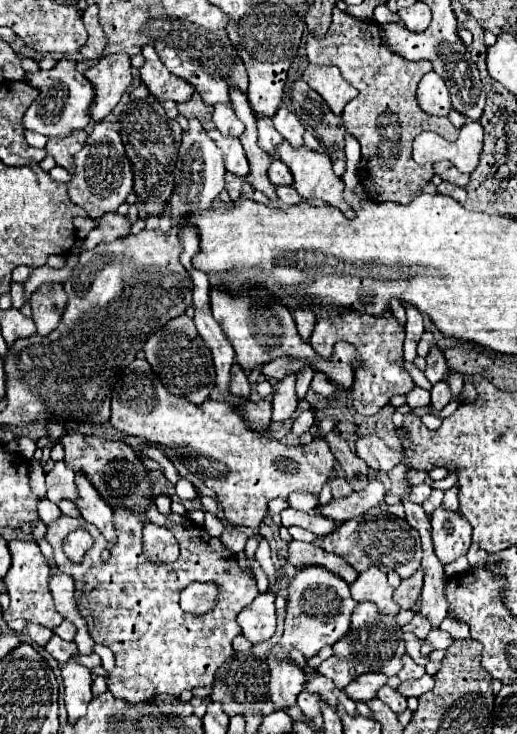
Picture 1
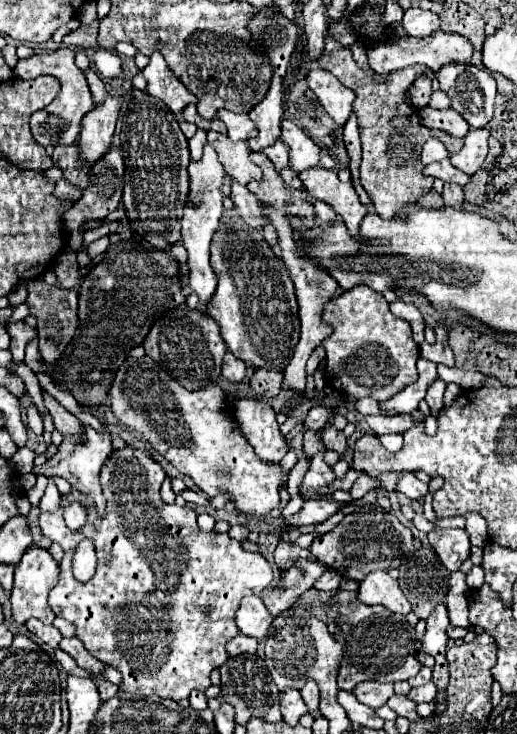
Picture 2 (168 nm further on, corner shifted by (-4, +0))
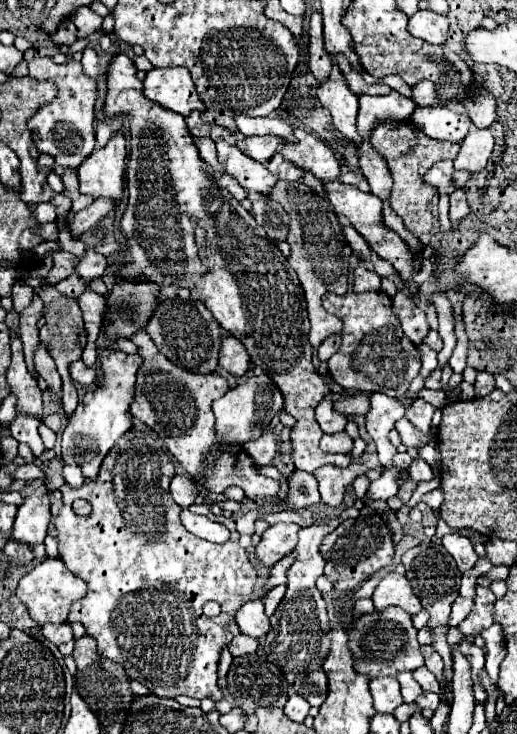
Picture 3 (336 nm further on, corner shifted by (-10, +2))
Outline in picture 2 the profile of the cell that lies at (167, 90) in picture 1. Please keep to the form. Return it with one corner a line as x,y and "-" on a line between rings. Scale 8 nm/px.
153,53
149,65
143,69
147,79
147,93
161,99
173,113
183,111
189,103
195,103
197,97
175,77
175,73
167,67
161,53

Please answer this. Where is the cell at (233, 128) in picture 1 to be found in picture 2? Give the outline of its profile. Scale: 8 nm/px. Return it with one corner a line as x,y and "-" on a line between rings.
219,109
217,117
227,125
229,129
229,137
233,141
247,141
251,137
257,135
257,127
255,123
249,119
247,113
231,113
231,111
225,111
225,109

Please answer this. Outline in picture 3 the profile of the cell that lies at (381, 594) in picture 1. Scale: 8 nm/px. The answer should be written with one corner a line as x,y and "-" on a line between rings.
395,571
387,573
381,579
381,583
373,591
371,599
375,603
375,609
385,609
389,605
397,605
397,607
401,607
403,611
407,611
411,615
421,611
421,603
415,597
409,581
405,579
405,575
399,575

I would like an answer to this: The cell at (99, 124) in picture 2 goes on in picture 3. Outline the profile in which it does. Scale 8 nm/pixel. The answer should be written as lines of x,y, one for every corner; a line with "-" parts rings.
123,129
111,135
105,147
93,149
91,157
79,165
81,193
91,197
123,197
123,169
125,169
125,137

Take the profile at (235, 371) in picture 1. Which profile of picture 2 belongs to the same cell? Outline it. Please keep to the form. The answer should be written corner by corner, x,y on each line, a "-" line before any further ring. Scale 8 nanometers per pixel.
227,351
227,353
225,353
225,359
223,359
223,373
221,373
221,375
223,375
227,381
239,383
239,381
243,381
245,371
247,371
247,365
245,365
241,359
237,359
231,351

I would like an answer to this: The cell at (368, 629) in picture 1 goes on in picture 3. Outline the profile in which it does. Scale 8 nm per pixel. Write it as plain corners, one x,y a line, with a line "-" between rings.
387,607
359,615
349,623
349,649
355,659
355,671
367,677
397,677
401,671
415,671
425,665
419,651
417,629
411,623
411,615
399,607

